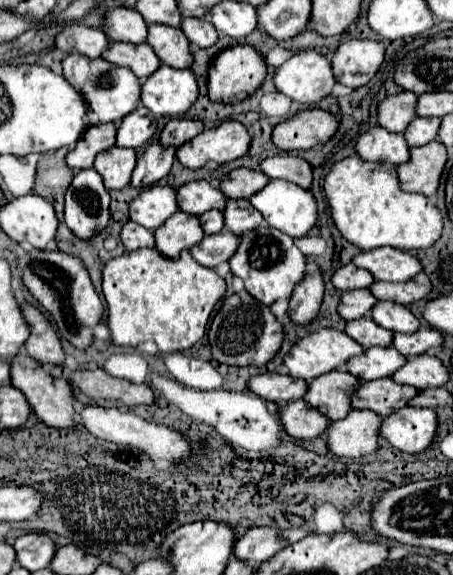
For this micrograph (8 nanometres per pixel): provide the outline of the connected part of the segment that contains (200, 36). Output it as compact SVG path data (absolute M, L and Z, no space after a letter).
M184 18L180 24L180 30L188 38L190 44L198 48L208 48L218 40L218 32L208 20L198 20L198 18Z

